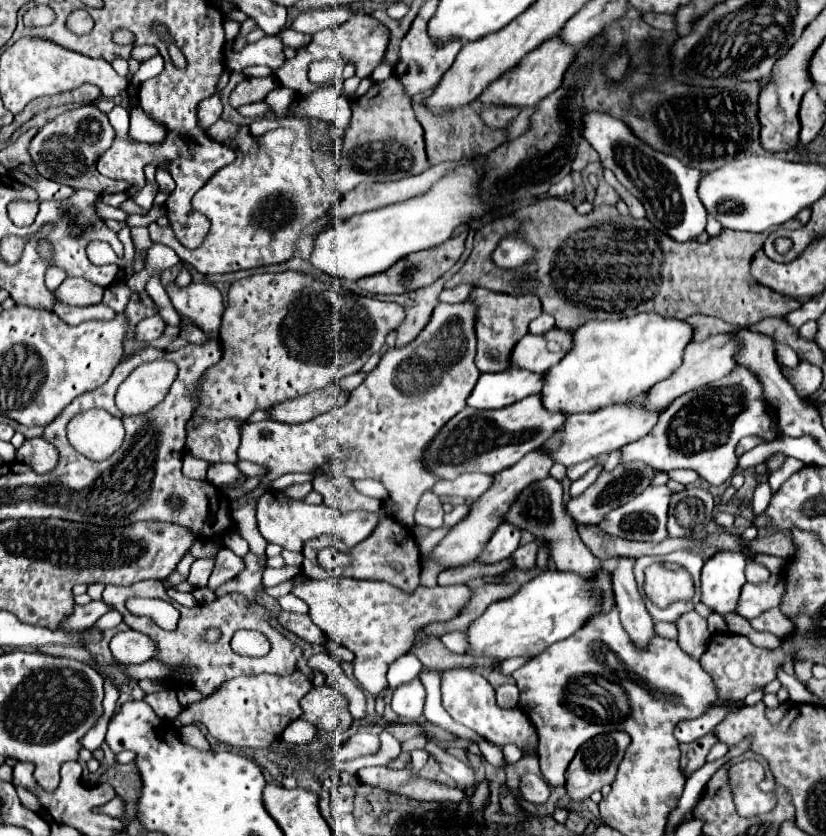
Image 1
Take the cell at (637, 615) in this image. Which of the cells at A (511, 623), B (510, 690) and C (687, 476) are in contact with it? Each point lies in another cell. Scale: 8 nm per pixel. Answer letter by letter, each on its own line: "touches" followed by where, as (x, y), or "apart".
A: touches (613, 589)
B: apart
C: apart

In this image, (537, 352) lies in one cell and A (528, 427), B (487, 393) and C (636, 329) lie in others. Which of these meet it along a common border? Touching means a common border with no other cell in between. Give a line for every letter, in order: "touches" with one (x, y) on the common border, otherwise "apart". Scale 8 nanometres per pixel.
A: apart
B: touches (527, 369)
C: touches (565, 355)

